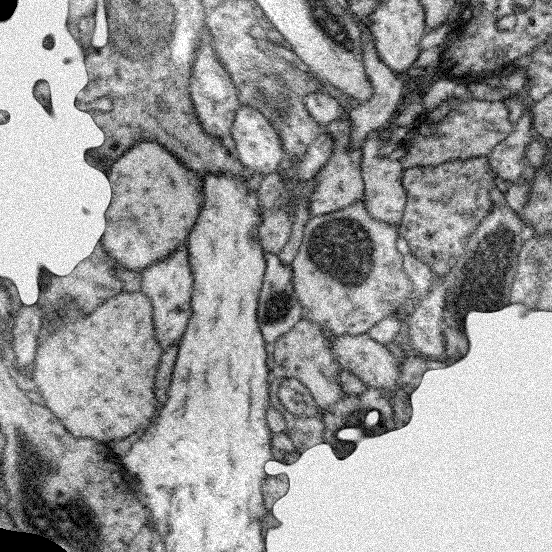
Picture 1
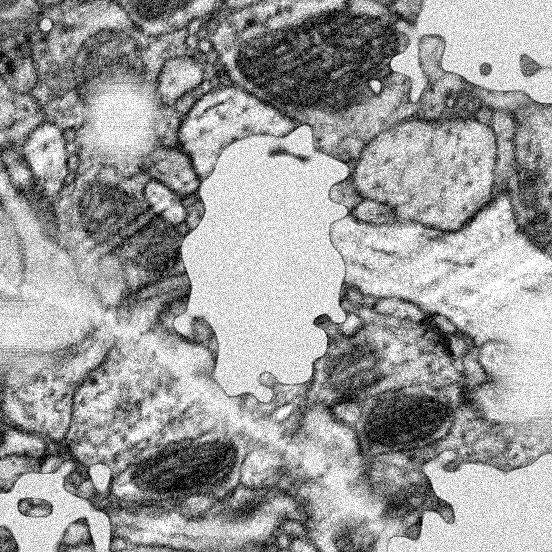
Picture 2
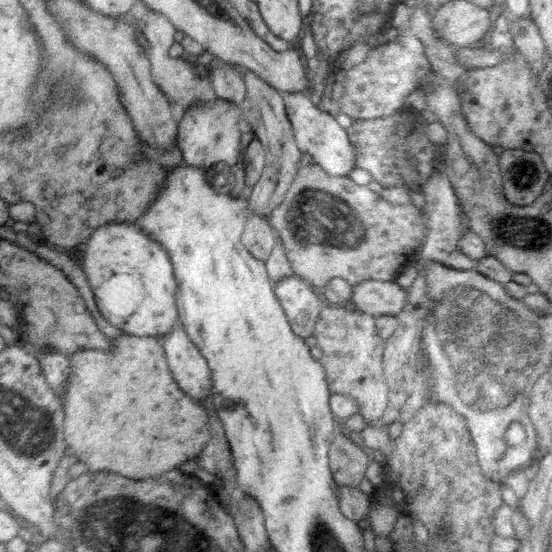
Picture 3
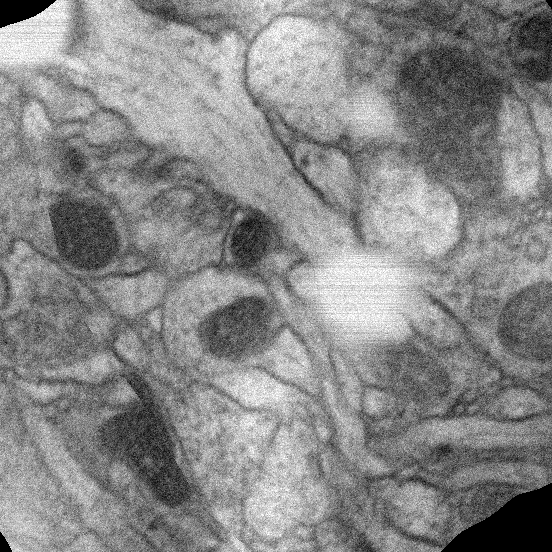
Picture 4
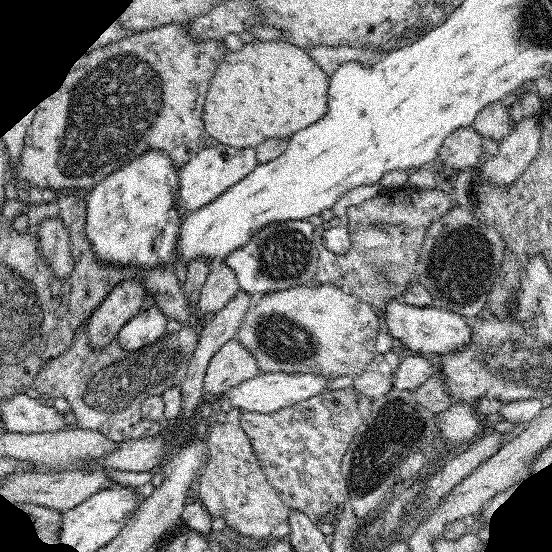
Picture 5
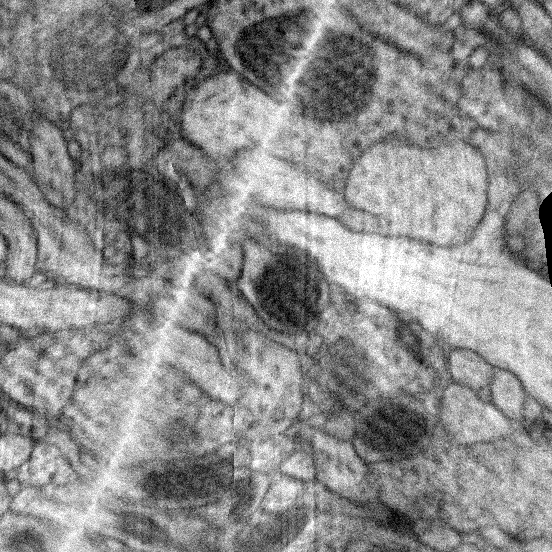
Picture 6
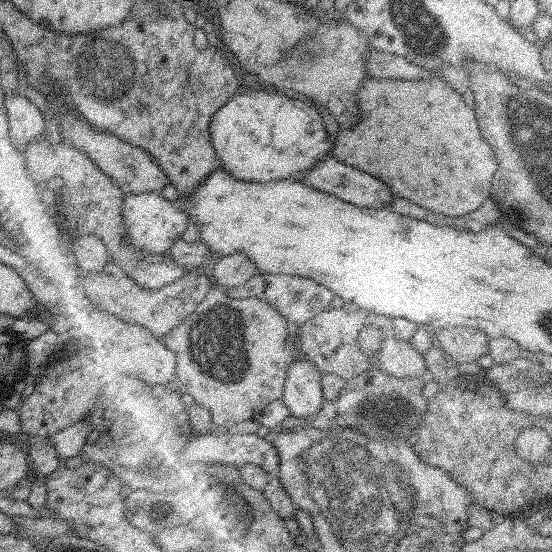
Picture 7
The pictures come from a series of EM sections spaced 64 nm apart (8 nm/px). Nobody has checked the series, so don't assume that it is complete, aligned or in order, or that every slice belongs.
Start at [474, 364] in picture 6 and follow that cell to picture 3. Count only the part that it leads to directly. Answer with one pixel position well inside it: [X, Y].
[348, 461]

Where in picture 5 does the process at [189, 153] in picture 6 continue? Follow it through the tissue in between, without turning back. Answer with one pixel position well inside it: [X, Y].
[105, 326]

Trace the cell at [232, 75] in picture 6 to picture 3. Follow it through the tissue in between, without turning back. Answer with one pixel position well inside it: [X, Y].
[131, 276]

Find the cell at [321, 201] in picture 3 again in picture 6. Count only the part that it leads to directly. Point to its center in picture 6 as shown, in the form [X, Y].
[268, 380]

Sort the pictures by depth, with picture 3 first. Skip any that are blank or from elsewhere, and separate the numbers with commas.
3, 7, 1, 4, 5, 2, 6

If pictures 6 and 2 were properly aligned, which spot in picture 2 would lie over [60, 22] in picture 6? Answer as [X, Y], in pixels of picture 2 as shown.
[89, 37]

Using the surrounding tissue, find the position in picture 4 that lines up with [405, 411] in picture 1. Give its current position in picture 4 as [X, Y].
[88, 287]

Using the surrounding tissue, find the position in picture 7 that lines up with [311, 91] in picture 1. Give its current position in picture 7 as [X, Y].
[82, 244]

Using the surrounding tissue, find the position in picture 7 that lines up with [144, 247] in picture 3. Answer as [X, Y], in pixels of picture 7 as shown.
[242, 156]

